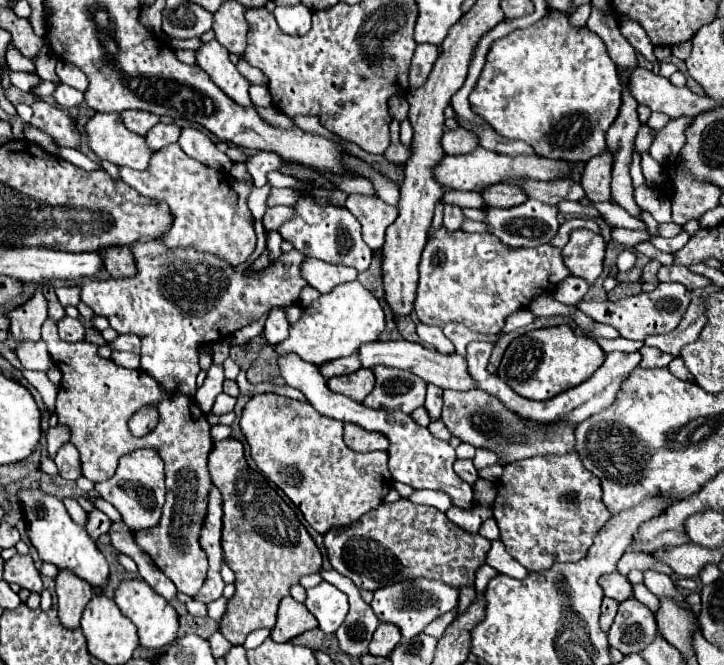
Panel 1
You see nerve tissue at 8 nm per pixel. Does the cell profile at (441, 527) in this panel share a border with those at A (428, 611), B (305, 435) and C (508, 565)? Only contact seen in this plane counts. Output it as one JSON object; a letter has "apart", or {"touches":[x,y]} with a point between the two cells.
{"A":{"touches":[418,578]},"B":{"touches":[354,521]},"C":{"touches":[487,552]}}

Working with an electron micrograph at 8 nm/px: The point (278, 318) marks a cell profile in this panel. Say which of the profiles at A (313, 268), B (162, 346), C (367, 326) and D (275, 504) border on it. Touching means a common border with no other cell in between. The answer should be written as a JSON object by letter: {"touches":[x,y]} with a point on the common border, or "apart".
{"A":"apart","B":{"touches":[274,307]},"C":{"touches":[287,336]},"D":"apart"}

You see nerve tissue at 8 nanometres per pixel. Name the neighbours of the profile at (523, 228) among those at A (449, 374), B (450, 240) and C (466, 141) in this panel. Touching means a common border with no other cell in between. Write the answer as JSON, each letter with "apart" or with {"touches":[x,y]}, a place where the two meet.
{"A":"apart","B":{"touches":[514,248]},"C":"apart"}

